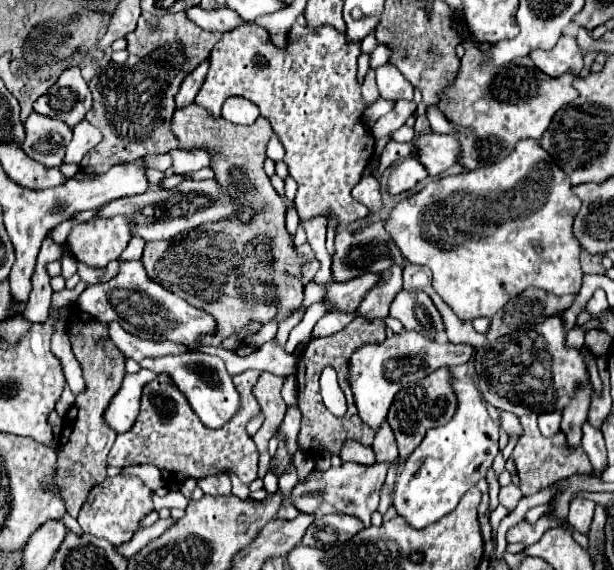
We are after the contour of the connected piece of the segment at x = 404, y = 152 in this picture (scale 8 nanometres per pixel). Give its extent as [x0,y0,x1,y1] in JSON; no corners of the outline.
[376,140,412,178]

